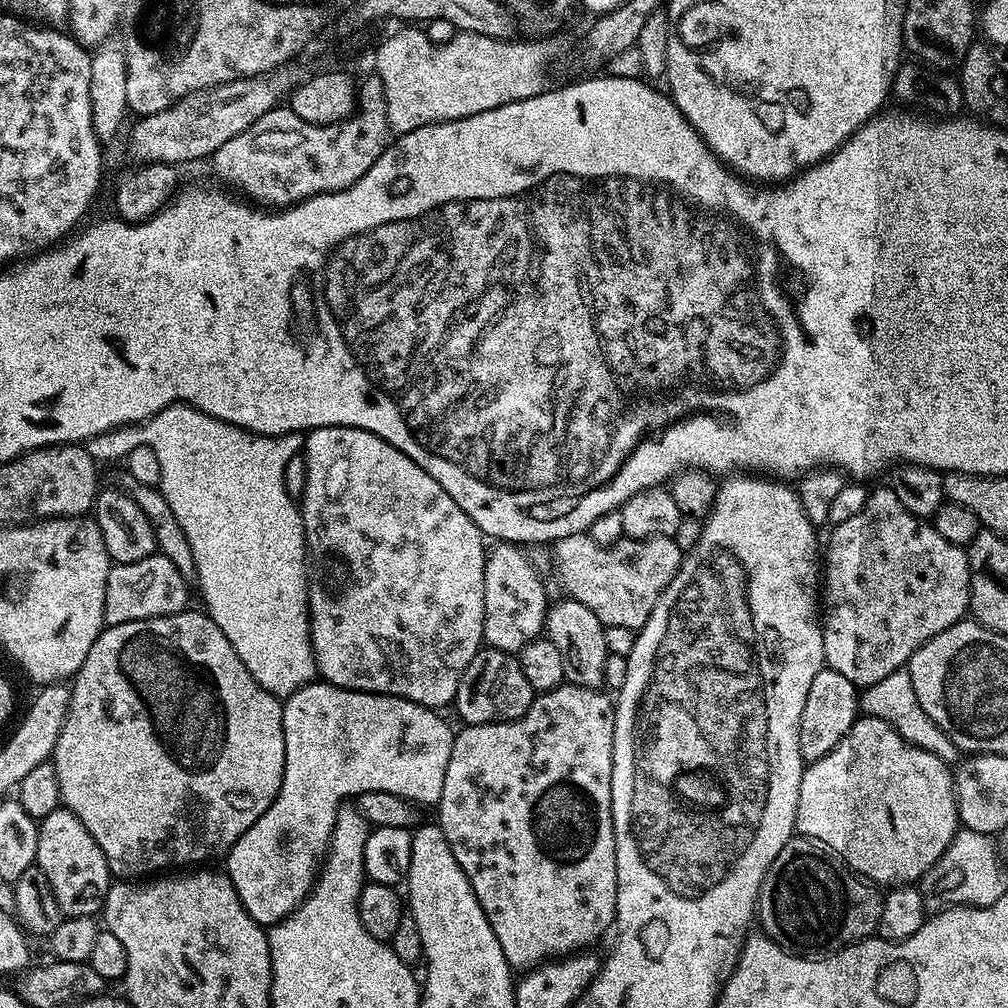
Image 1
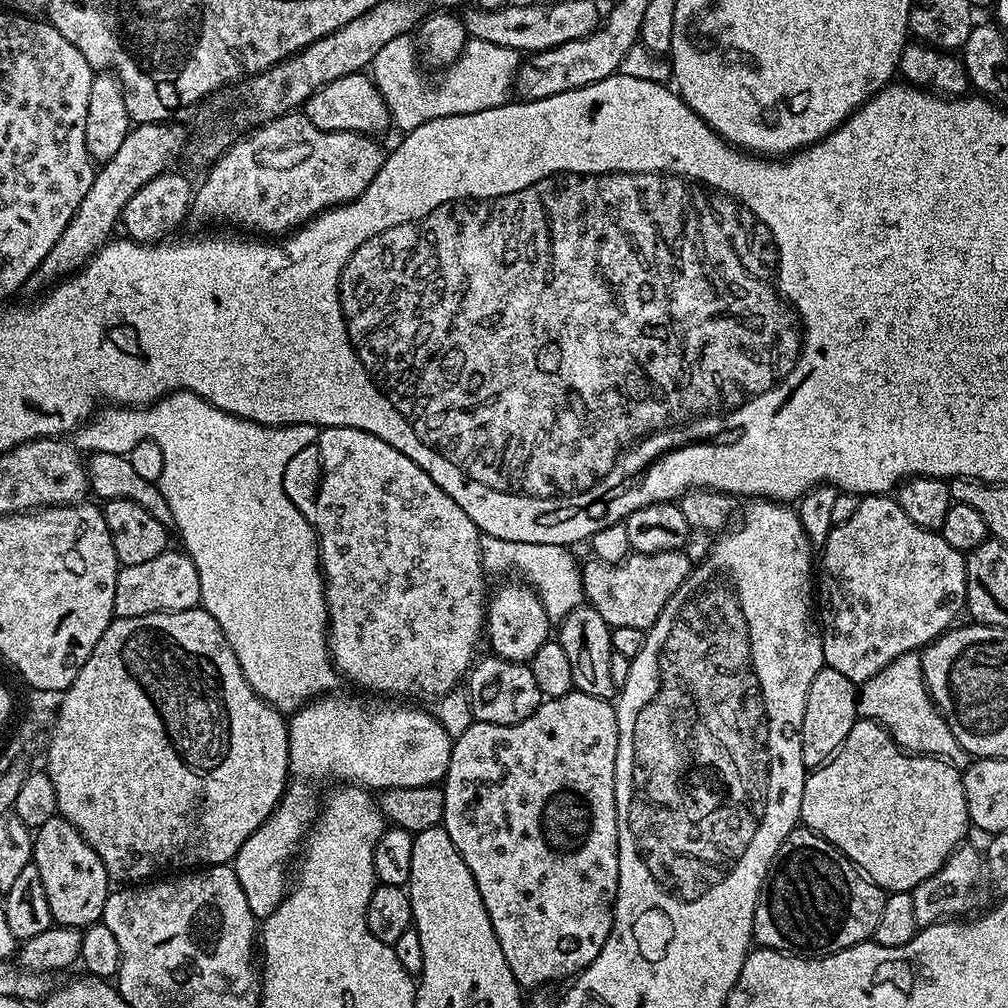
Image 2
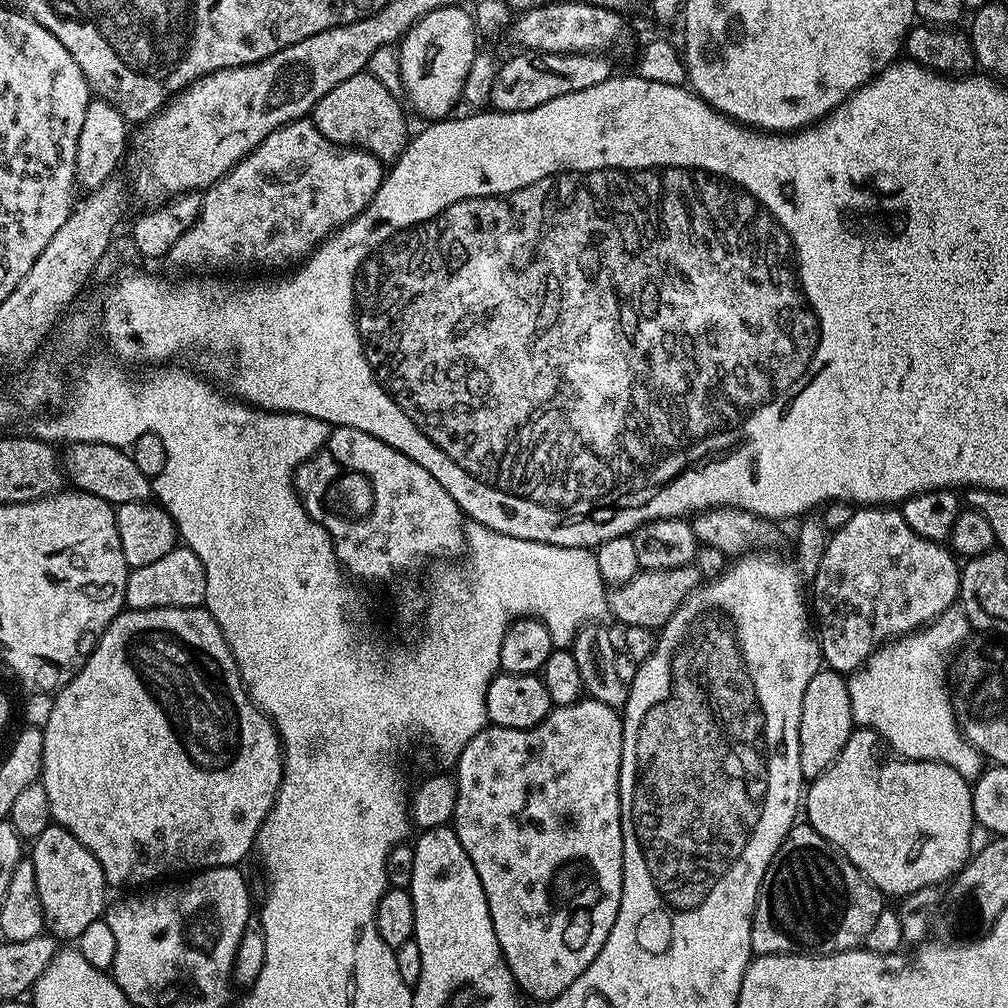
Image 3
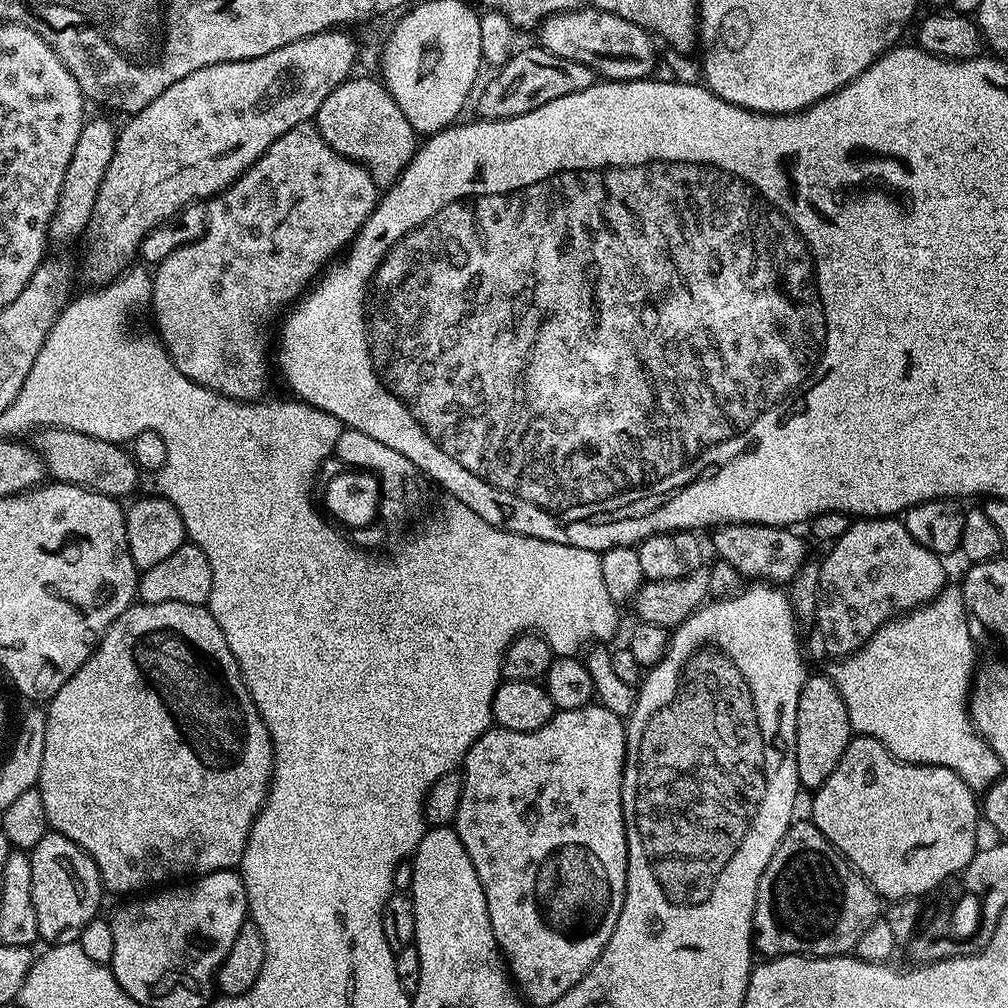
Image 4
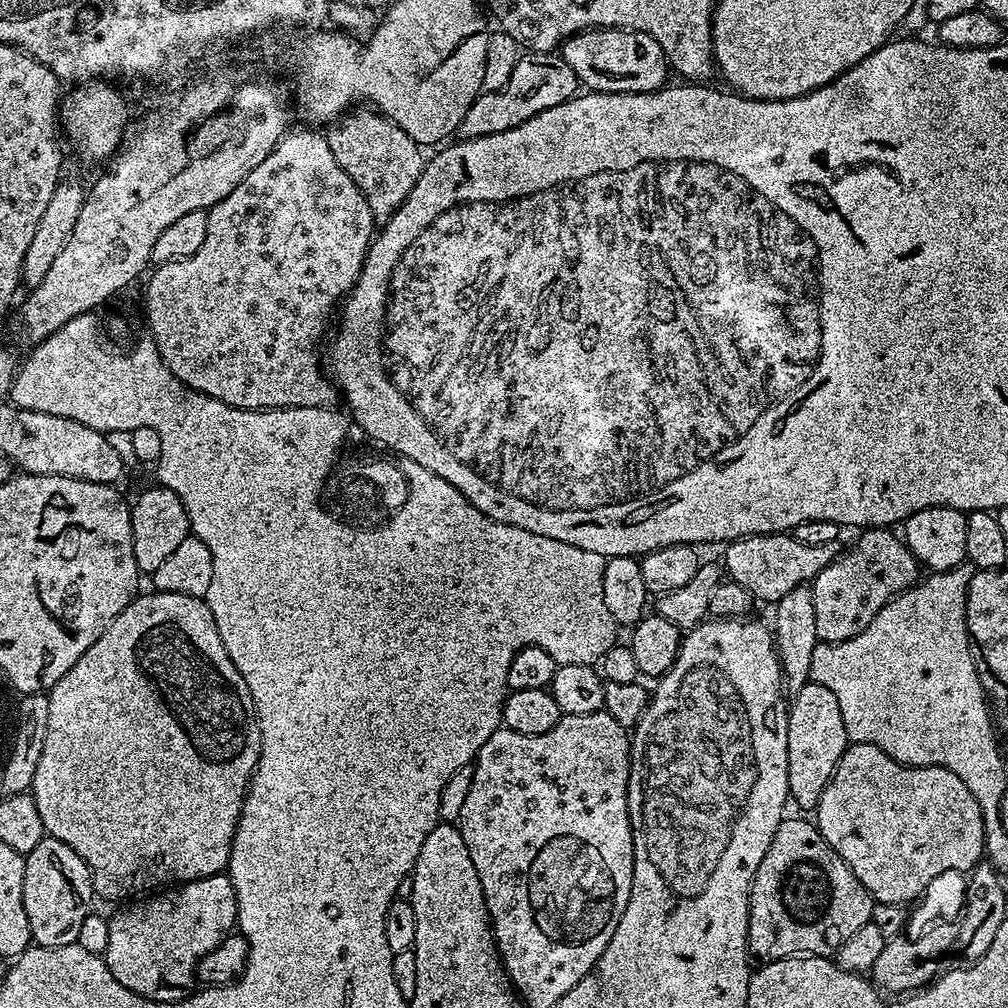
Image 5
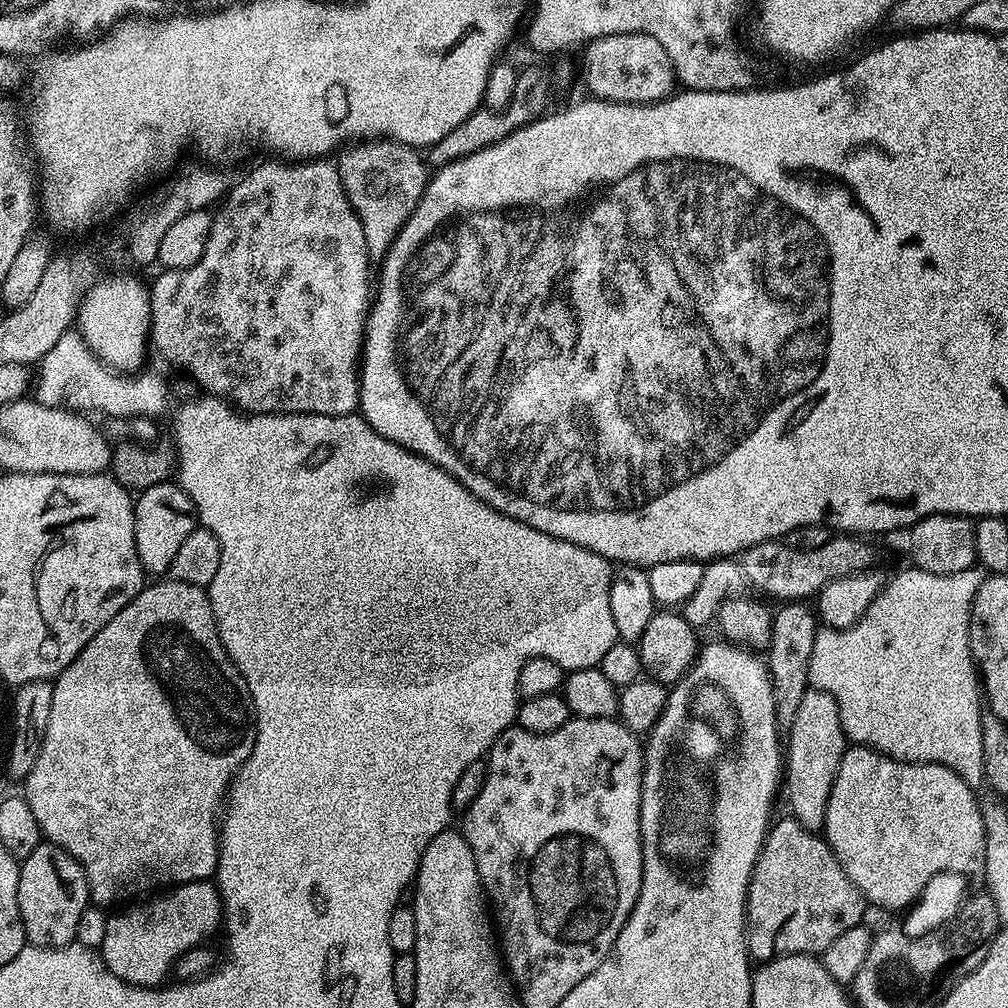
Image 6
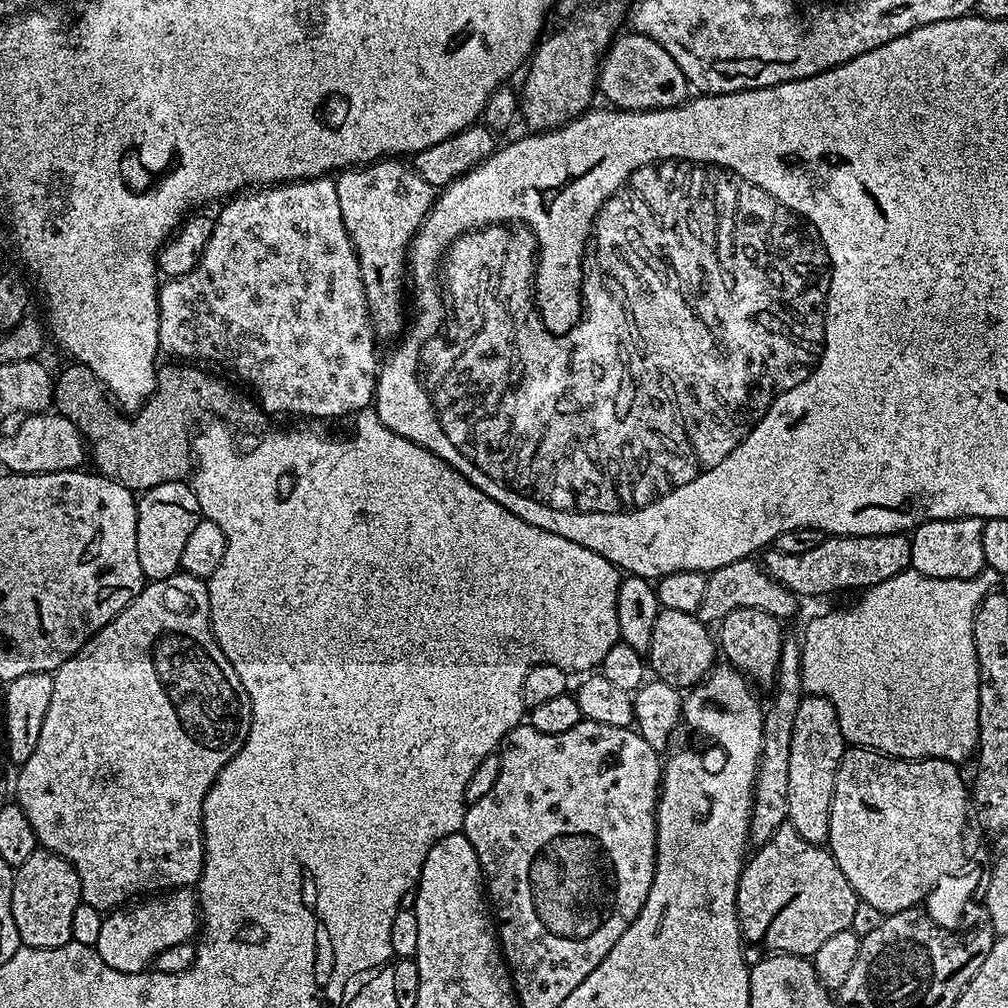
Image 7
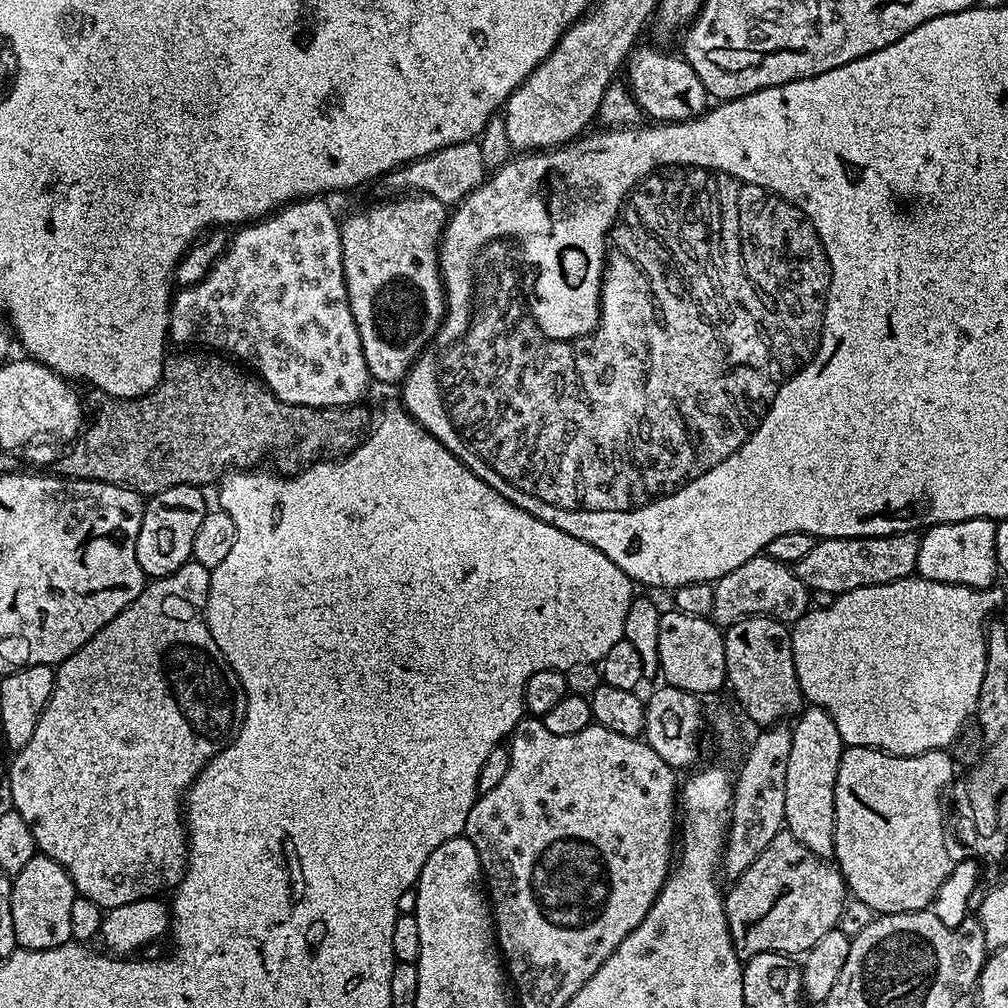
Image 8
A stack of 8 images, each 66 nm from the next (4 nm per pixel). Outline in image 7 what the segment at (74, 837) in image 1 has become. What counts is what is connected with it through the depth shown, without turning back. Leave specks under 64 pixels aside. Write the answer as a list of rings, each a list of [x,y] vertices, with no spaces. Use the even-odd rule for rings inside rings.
[[[38,846],[26,862],[19,864],[12,877],[10,910],[14,914],[14,926],[18,926],[21,945],[54,950],[73,943],[70,921],[81,902],[80,879],[74,866],[49,848]]]

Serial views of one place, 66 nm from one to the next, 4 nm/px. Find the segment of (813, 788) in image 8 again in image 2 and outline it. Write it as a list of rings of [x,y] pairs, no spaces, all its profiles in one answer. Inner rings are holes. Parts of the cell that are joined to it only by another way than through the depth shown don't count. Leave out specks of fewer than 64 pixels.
[[[830,667],[820,669],[814,682],[810,682],[810,694],[806,694],[806,710],[802,714],[802,762],[805,769],[820,768],[836,755],[846,734],[855,726],[858,719],[858,685],[838,674]]]

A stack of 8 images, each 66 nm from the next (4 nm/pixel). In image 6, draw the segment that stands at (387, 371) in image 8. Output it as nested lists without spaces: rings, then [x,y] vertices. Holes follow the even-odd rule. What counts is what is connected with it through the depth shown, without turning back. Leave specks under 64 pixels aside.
[[[383,138],[357,142],[345,147],[339,156],[342,186],[350,206],[362,222],[366,250],[373,261],[383,261],[392,240],[400,233],[410,214],[414,214],[416,203],[424,196],[430,179],[429,165],[417,149],[408,144],[399,144],[397,140]]]

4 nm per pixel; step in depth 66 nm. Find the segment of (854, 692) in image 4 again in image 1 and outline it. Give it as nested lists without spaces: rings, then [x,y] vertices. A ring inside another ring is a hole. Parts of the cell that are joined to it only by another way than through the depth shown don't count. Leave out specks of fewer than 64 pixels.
[[[906,670],[886,674],[886,678],[882,678],[882,682],[869,684],[859,697],[858,708],[863,715],[882,718],[882,722],[886,722],[894,730],[898,730],[898,734],[902,734],[902,738],[906,738],[908,744],[913,744],[915,748],[921,748],[942,758],[944,763],[949,766],[955,765],[961,759],[962,753],[956,747],[956,743],[929,718],[926,710],[922,710],[922,706],[918,706],[918,698],[914,694],[914,684],[910,682],[910,674]]]

